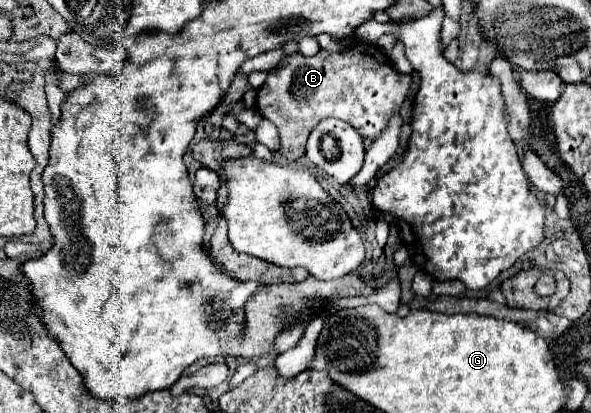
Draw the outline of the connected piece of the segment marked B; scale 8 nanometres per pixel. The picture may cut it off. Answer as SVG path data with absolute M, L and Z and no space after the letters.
M351 44L347 52L325 52L319 50L315 56L307 58L303 54L285 56L269 74L265 84L257 90L257 110L263 118L273 122L277 126L281 146L279 154L287 160L297 160L305 154L305 142L311 134L311 130L325 118L341 118L355 126L355 130L361 132L363 138L377 138L385 124L389 122L391 114L399 112L405 94L409 90L411 76L397 72L385 54L381 54L373 46L365 44Z

